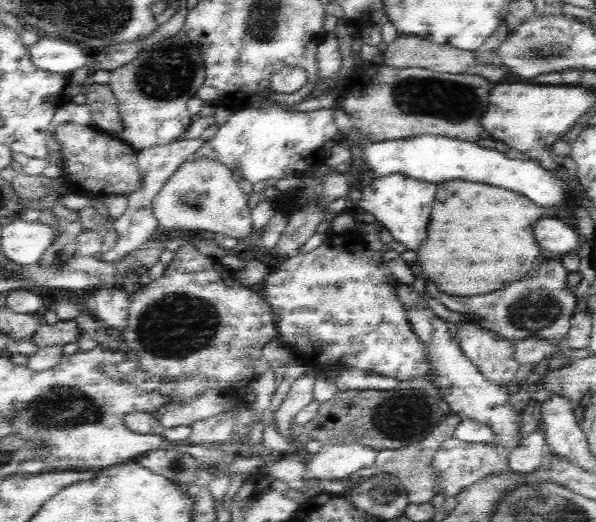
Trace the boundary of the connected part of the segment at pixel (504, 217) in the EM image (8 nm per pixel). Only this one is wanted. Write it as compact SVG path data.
M452 179L436 184L429 237L425 245L421 245L423 249L419 249L417 253L423 272L437 283L442 293L458 297L492 293L505 285L523 279L533 267L537 267L539 255L544 253L539 249L535 239L535 225L550 215L549 210L543 211L543 209L513 190L481 182Z

